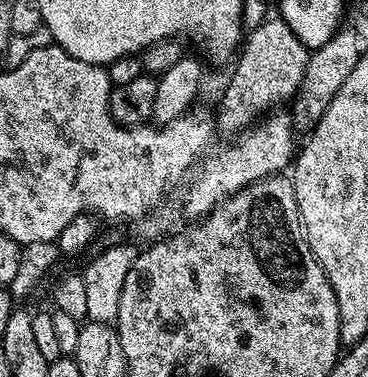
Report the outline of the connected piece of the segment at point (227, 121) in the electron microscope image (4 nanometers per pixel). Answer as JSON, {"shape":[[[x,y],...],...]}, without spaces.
{"shape":[[[266,19],[254,26],[246,34],[234,58],[235,70],[232,79],[225,90],[225,97],[217,106],[217,129],[220,134],[242,133],[264,111],[274,110],[282,106],[279,105],[282,101],[290,102],[298,94],[309,50],[303,46],[301,39],[297,39],[297,35],[293,35],[293,31],[289,31],[289,27],[281,19],[274,20]]]}

